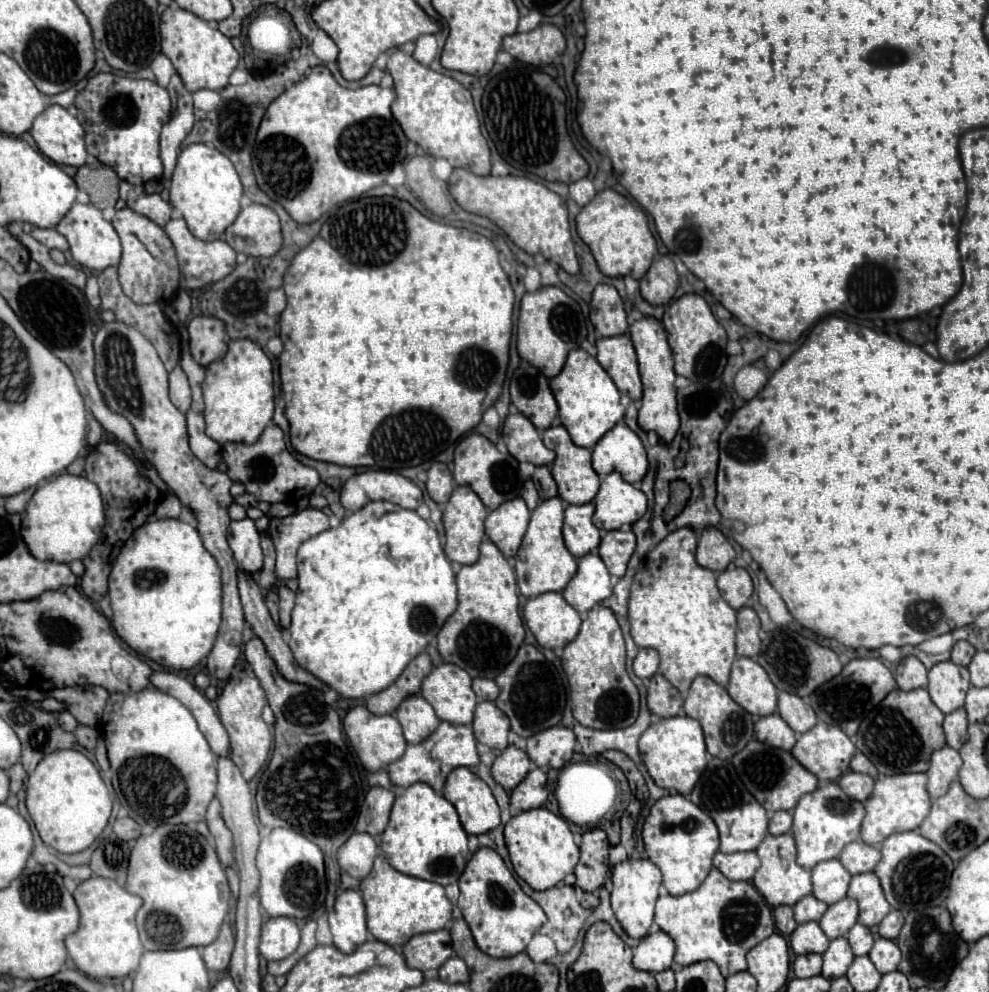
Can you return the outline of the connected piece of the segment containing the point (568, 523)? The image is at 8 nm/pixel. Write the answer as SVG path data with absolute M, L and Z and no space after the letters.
M570 504L564 510L564 544L568 552L576 558L592 552L598 548L600 542L600 532L592 524L592 514L594 514L594 504Z

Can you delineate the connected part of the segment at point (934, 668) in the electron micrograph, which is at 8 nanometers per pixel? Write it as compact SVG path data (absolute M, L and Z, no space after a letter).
M952 648L948 652L942 652L942 654L948 654L948 660L942 660L942 662L936 662L936 664L934 664L936 654L926 654L926 656L932 656L932 666L926 668L928 670L926 689L930 698L932 698L932 702L944 714L950 714L956 708L962 708L964 696L970 688L968 668L952 664L950 660L951 650Z

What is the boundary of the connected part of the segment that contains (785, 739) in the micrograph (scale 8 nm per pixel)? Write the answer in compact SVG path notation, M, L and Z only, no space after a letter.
M778 712L764 716L756 722L756 740L764 744L772 744L774 748L790 750L796 744L794 730L780 718Z

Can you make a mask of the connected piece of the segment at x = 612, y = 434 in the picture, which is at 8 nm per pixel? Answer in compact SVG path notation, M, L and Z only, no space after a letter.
M616 424L592 448L592 466L598 476L620 472L630 484L642 480L648 470L642 440L626 424Z

